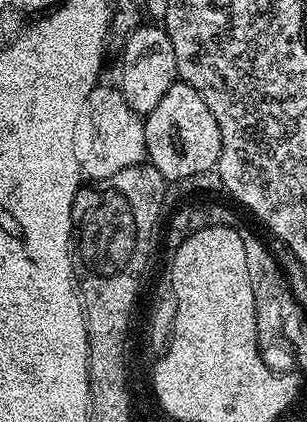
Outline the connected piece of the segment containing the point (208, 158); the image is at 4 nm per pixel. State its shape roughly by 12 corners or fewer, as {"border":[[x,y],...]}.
{"border":[[175,81],[144,119],[146,159],[167,181],[215,170],[220,125]]}

